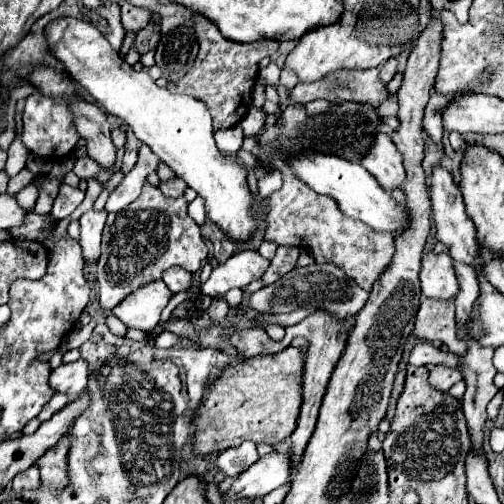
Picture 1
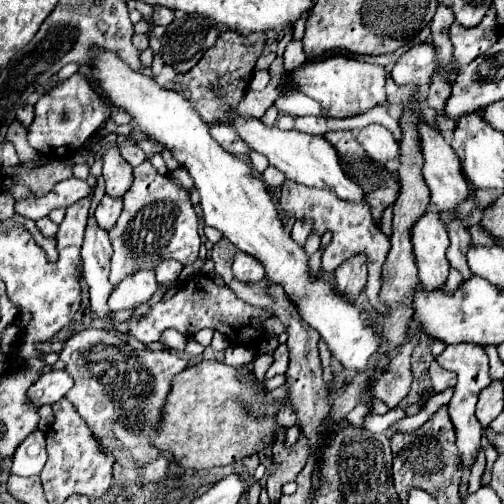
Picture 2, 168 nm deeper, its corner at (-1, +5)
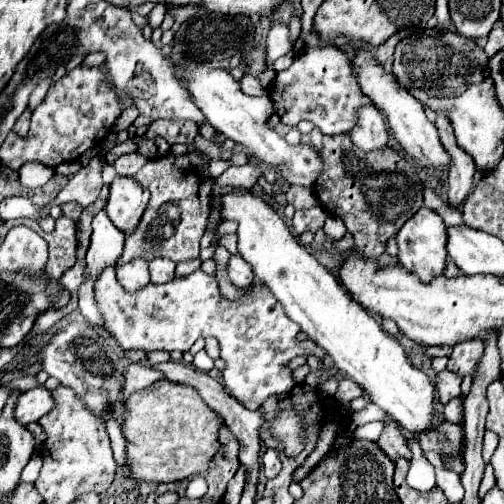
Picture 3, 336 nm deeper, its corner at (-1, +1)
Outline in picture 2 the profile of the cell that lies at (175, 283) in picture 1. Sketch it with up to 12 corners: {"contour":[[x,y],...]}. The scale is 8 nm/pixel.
{"contour":[[164,260],[156,268],[160,284],[176,282],[182,264],[176,260]]}

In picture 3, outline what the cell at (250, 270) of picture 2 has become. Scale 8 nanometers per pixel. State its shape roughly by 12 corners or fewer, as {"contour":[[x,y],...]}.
{"contour":[[234,254],[228,276],[240,290],[254,282],[250,264]]}

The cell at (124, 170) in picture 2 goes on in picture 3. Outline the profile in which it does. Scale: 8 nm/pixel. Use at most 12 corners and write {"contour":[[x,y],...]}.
{"contour":[[134,178],[110,184],[106,214],[118,230],[132,234],[150,192]]}

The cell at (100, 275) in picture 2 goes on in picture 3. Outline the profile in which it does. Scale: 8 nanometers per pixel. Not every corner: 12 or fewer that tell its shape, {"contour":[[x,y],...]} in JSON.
{"contour":[[204,270],[126,292],[96,282],[122,348],[186,352],[214,336],[248,410],[326,352],[264,284],[226,300]]}

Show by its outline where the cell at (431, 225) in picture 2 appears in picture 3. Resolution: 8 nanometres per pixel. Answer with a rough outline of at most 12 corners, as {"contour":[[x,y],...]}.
{"contour":[[420,208],[396,234],[398,262],[422,282],[446,266],[446,226]]}

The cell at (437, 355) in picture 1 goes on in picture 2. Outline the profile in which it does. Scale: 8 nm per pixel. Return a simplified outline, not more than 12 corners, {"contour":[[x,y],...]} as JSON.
{"contour":[[446,346],[436,358],[456,372],[448,404],[462,466],[480,452],[482,424],[475,416],[480,391],[490,386],[482,346]]}

